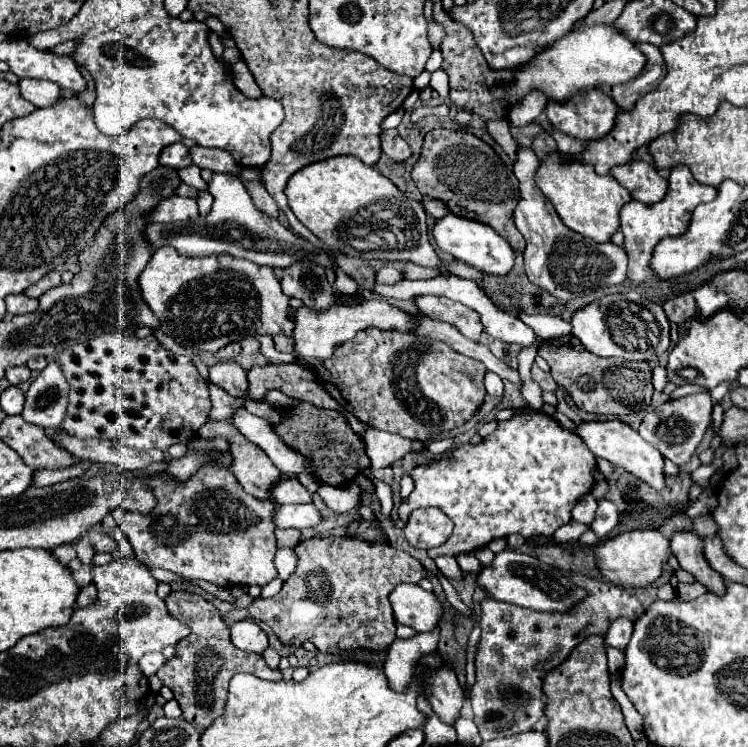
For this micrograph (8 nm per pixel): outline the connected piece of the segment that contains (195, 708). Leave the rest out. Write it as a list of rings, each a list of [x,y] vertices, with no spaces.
[[[174,591],[166,599],[166,607],[174,619],[190,627],[190,635],[176,643],[176,655],[168,659],[156,675],[174,693],[174,699],[182,709],[182,717],[188,723],[206,729],[206,725],[212,725],[212,721],[222,715],[228,695],[228,683],[236,673],[252,673],[260,679],[282,681],[282,673],[278,669],[270,669],[262,655],[246,653],[232,645],[222,615],[204,597],[188,591]]]

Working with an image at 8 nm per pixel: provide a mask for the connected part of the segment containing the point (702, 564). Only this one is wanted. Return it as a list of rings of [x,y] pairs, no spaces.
[[[680,531],[670,539],[670,551],[678,559],[680,567],[688,573],[692,573],[694,581],[702,583],[708,593],[714,593],[722,597],[726,593],[724,579],[714,571],[708,569],[708,561],[704,561],[700,537],[692,531]]]

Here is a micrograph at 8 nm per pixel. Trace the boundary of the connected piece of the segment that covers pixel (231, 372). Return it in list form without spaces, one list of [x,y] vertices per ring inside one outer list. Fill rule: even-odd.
[[[234,361],[212,365],[210,379],[216,385],[220,385],[226,393],[230,393],[232,397],[244,397],[248,393],[246,371],[242,367],[238,367],[238,363],[234,363]]]

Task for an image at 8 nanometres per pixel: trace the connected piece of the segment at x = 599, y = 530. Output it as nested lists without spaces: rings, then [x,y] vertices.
[[[600,499],[598,511],[596,511],[596,521],[590,527],[598,537],[604,537],[606,533],[610,533],[618,525],[618,517],[620,517],[618,507],[608,499]]]

